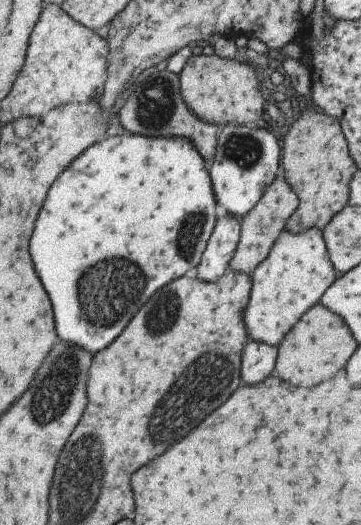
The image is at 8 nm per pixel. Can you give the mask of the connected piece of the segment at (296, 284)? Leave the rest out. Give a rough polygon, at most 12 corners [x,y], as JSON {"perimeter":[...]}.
{"perimeter":[[322,231],[291,234],[252,278],[245,328],[277,346],[337,277]]}

